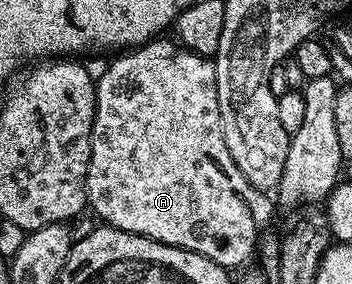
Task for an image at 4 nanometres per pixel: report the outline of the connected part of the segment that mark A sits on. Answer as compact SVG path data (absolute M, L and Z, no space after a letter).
M158 36L152 42L144 42L142 46L135 46L118 53L114 57L118 58L102 72L101 78L99 74L96 79L97 103L91 132L91 160L87 164L87 184L85 185L87 206L90 211L94 210L92 213L106 226L113 226L123 232L150 238L159 244L190 250L226 268L241 266L244 262L252 260L253 253L257 250L257 237L261 234L261 225L273 218L274 203L268 193L255 189L247 180L247 176L243 176L243 172L239 172L239 168L227 148L219 112L219 92L215 80L214 63L206 55L191 52L180 42L176 40L168 42L167 39L168 37Z

